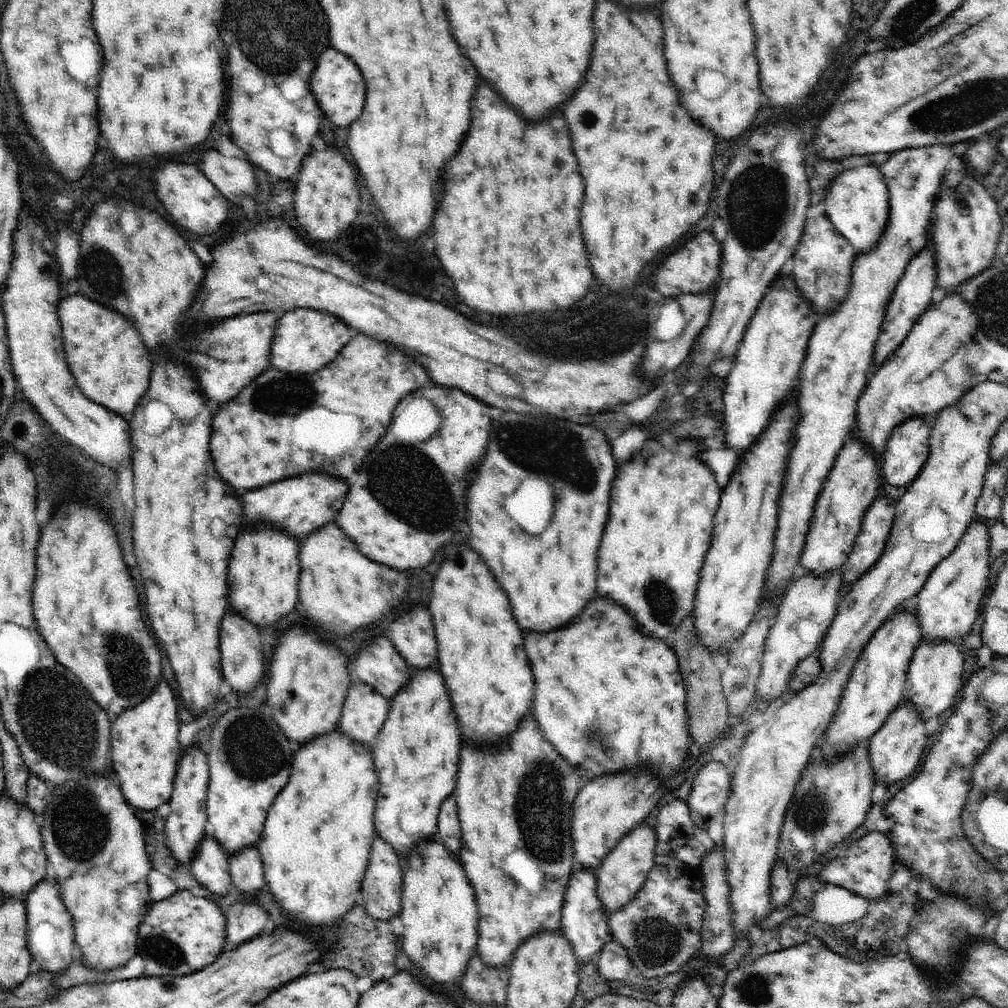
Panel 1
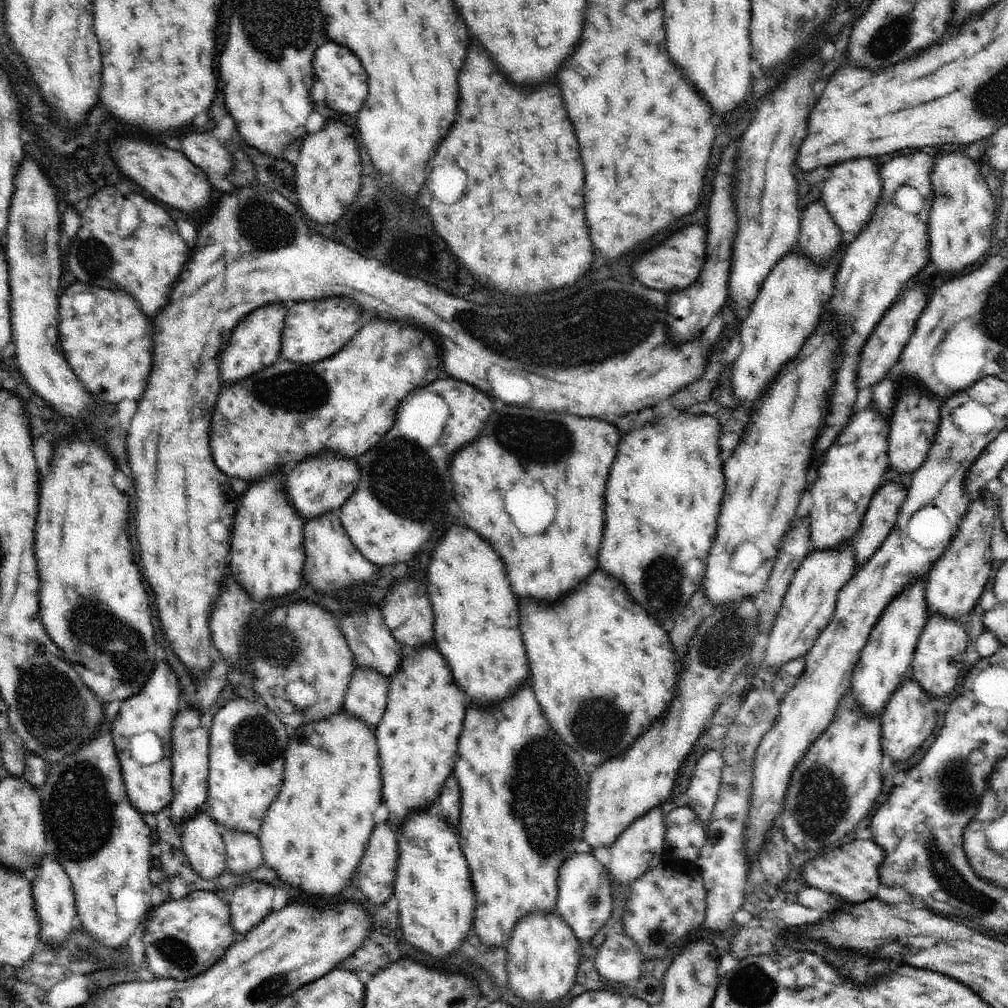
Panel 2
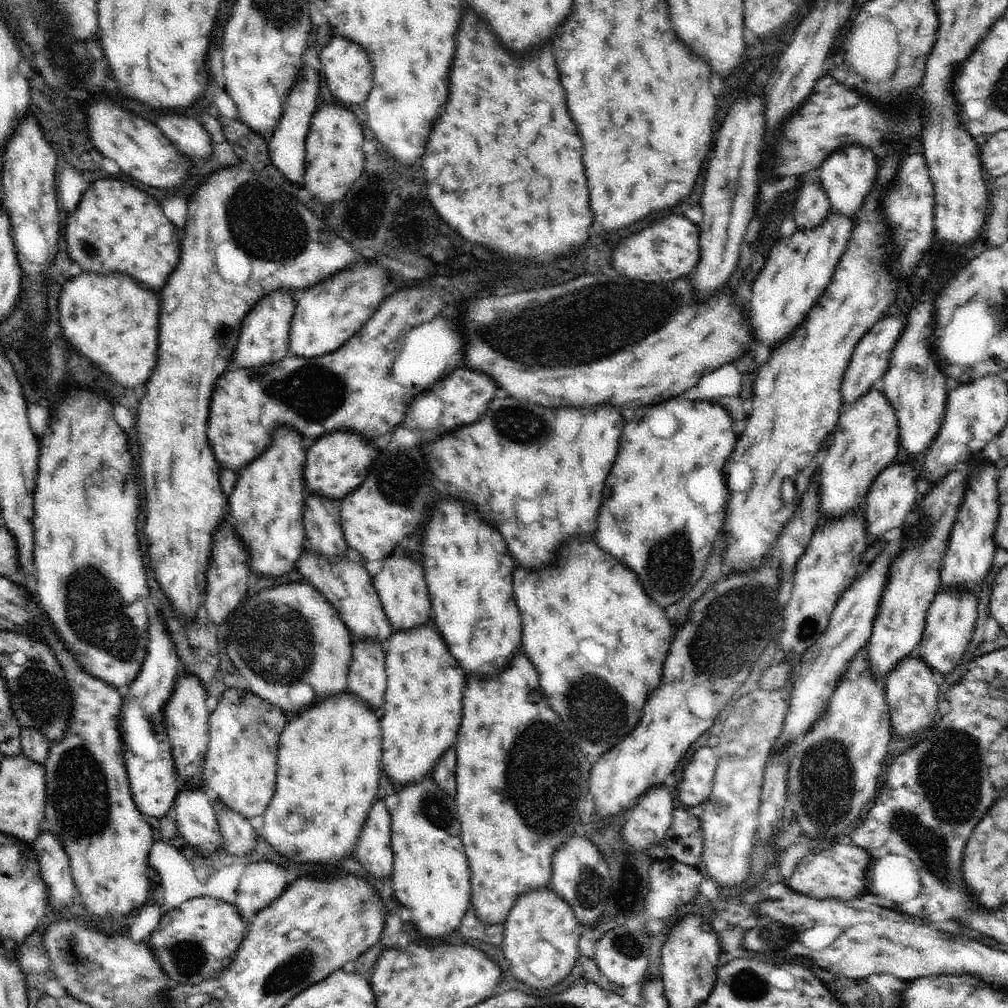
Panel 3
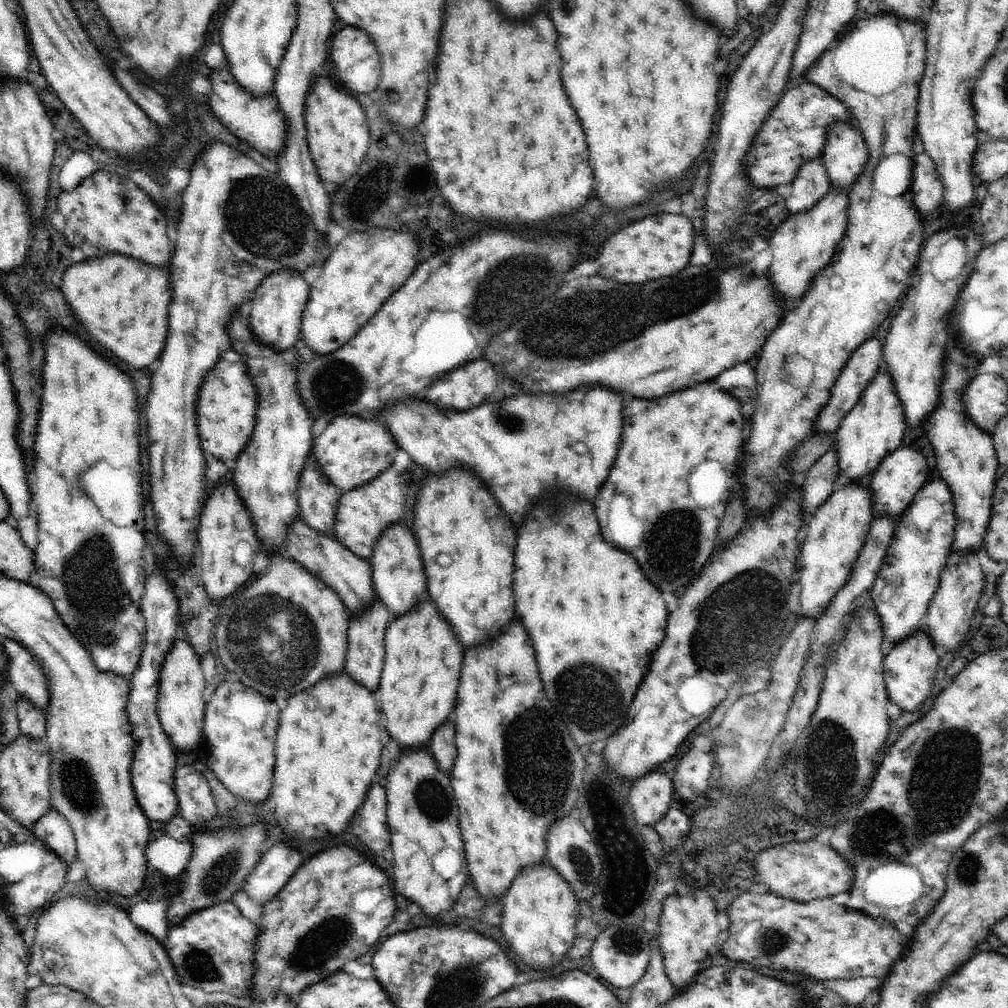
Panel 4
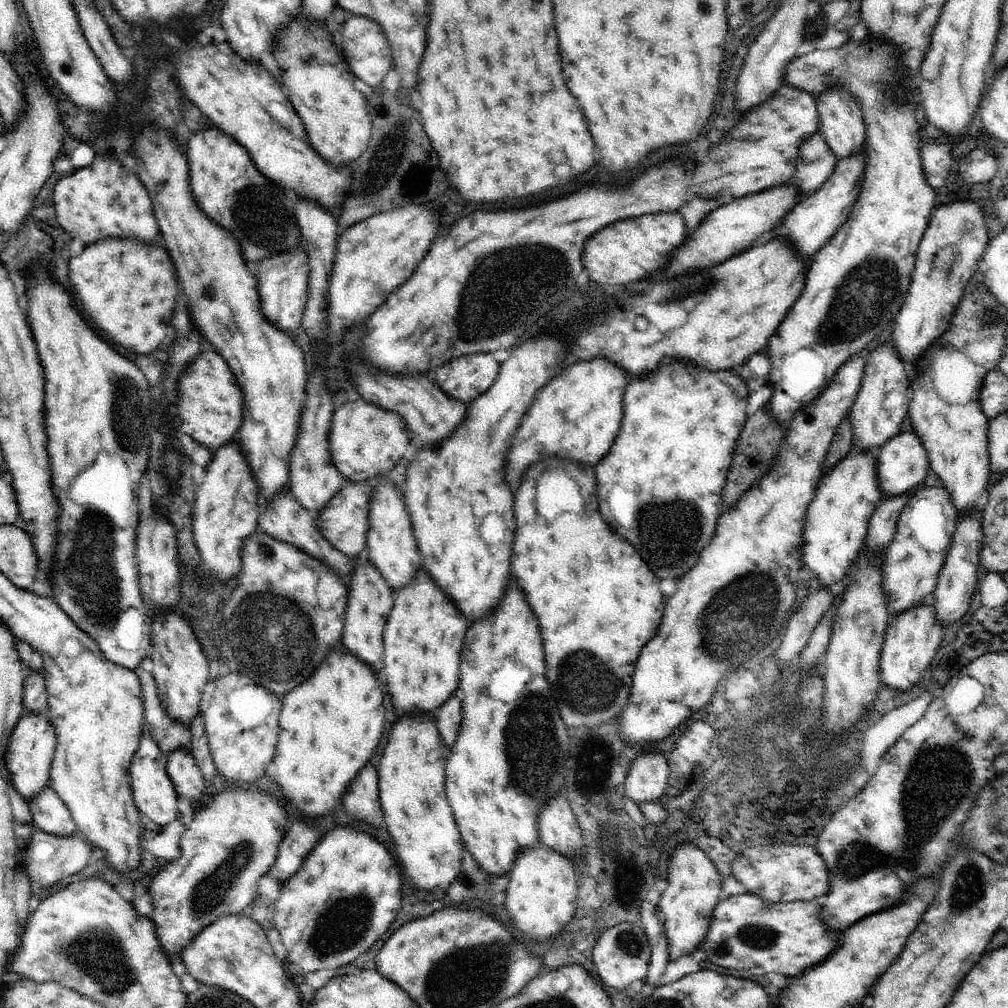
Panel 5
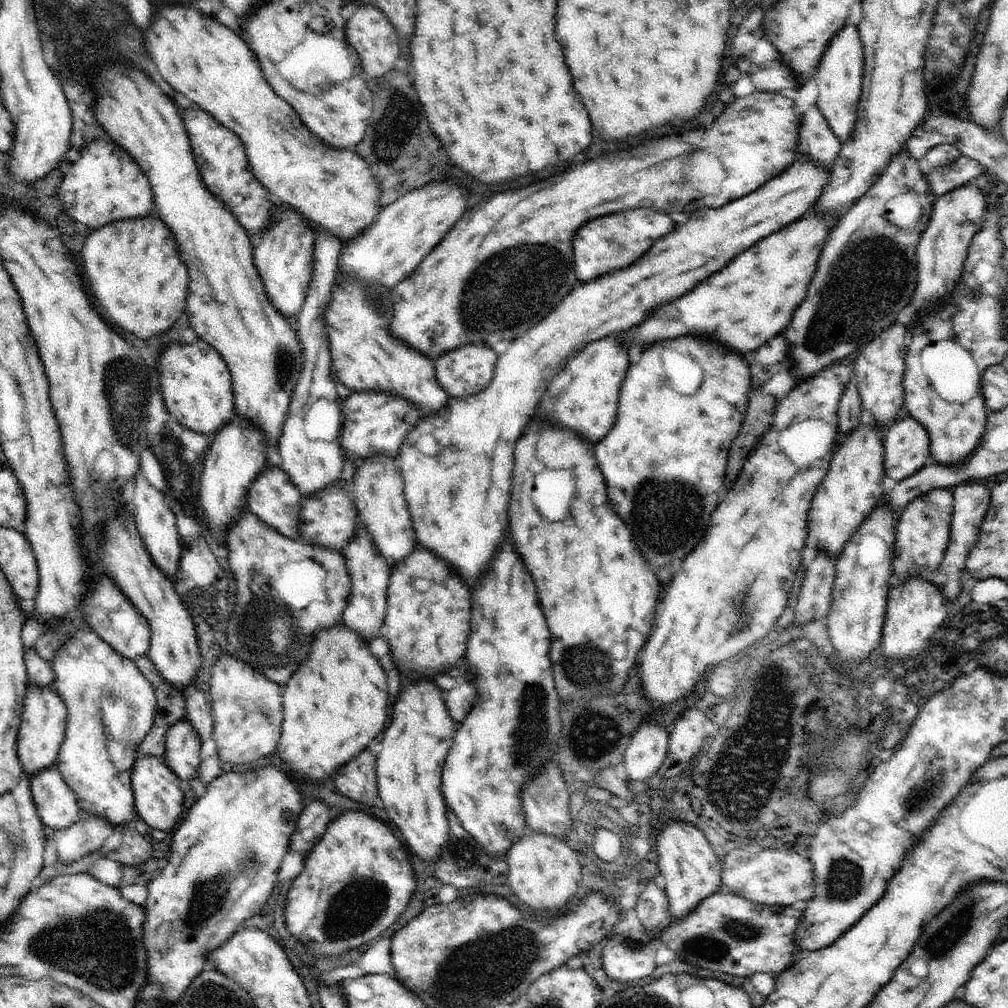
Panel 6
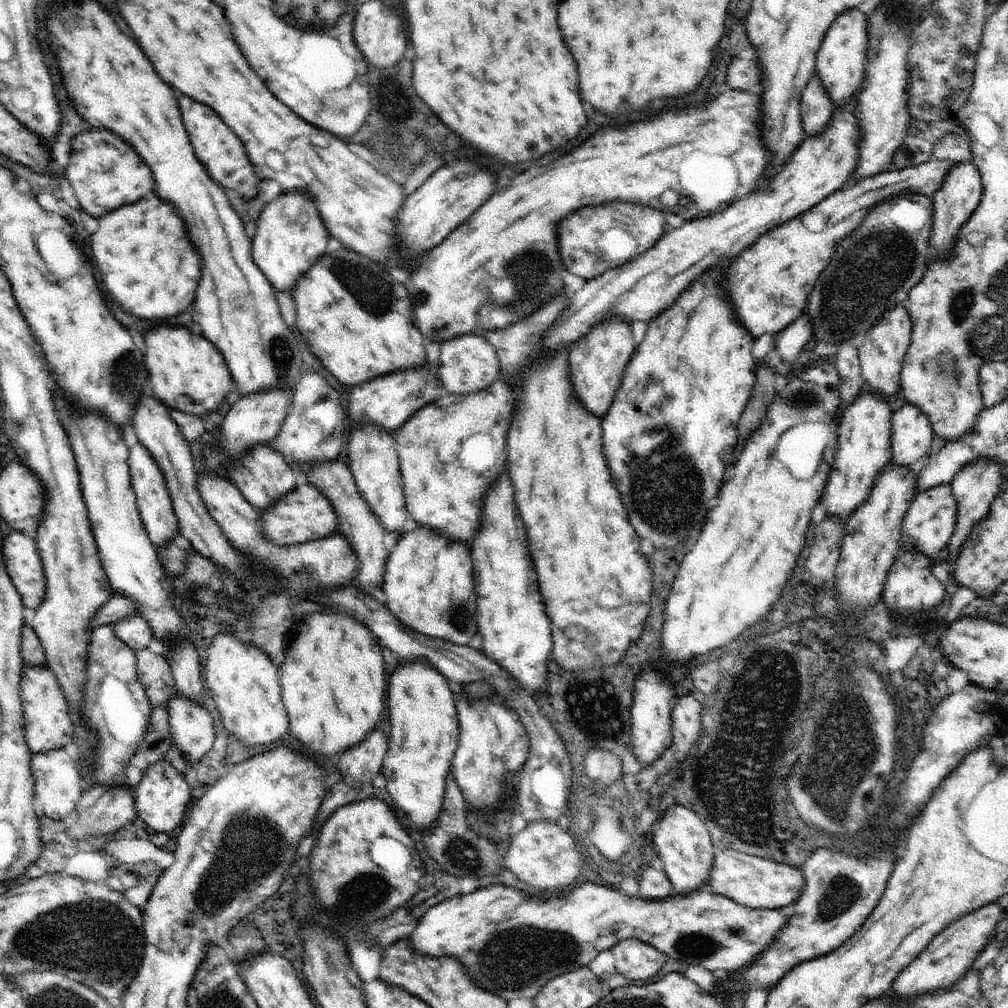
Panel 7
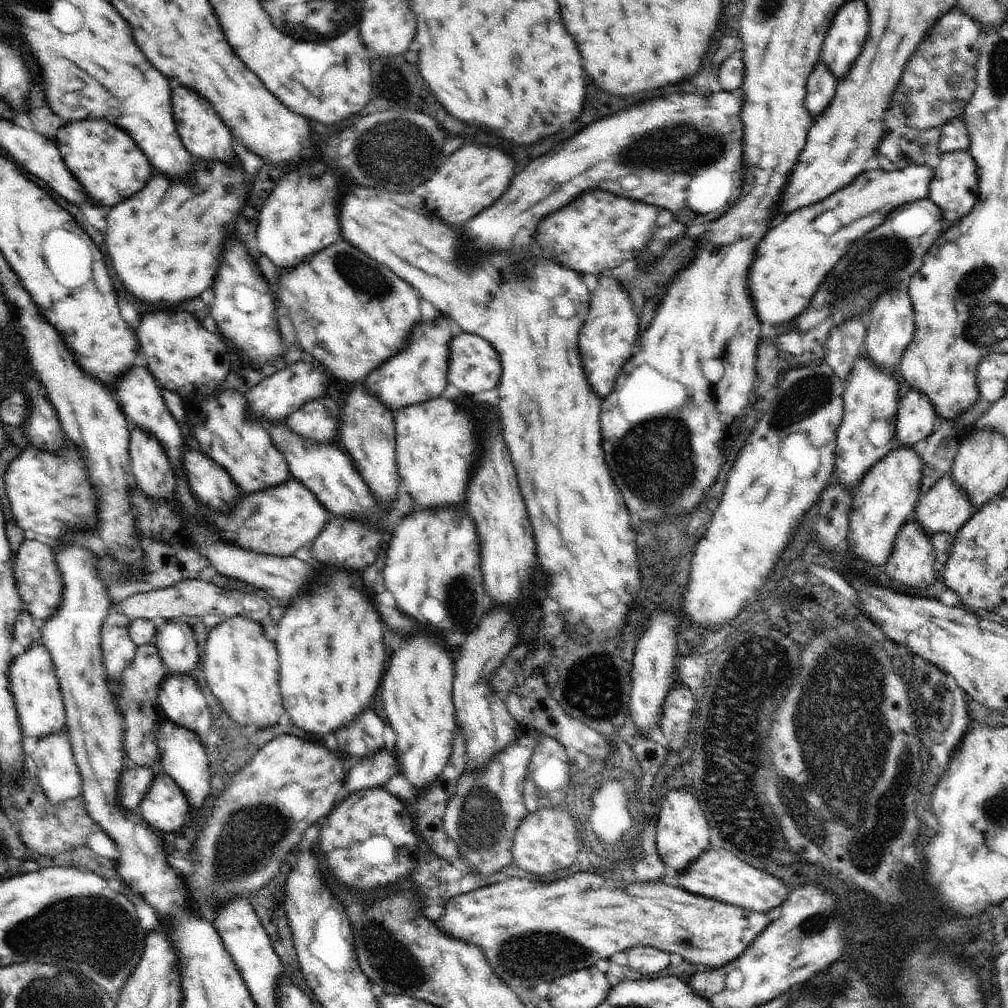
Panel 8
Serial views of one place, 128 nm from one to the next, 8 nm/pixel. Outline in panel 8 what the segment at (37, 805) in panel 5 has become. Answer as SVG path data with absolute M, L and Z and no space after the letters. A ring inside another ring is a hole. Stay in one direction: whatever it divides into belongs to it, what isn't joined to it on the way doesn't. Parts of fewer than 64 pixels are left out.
M66 730L58 732L58 734L48 734L44 738L38 740L36 750L30 754L30 762L38 768L36 772L38 783L42 792L46 794L46 798L50 800L50 804L60 806L66 800L72 800L82 794L82 779L81 774L76 764L70 736Z

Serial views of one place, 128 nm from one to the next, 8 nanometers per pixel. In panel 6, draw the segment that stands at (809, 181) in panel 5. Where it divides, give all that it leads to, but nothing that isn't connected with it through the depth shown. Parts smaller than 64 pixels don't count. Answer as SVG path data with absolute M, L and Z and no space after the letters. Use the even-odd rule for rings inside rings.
M812 106L804 114L804 120L800 126L799 144L800 152L808 156L808 160L814 162L816 166L830 168L832 162L838 158L840 142L832 134L832 130L828 130L828 124L824 122L824 116L816 106Z

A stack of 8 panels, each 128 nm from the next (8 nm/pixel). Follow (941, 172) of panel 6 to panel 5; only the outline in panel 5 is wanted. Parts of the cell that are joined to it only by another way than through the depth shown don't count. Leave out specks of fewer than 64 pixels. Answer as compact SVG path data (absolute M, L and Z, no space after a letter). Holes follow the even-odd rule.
M991 147L976 148L959 158L958 174L964 182L989 183L996 176L998 164Z

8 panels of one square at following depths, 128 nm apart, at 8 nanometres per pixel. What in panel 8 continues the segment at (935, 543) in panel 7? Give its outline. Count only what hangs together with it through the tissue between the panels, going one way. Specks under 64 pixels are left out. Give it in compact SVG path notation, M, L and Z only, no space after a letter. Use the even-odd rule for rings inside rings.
M942 478L924 497L919 498L910 519L924 530L928 538L937 533L956 536L975 512L977 510L972 507L964 490L952 478Z

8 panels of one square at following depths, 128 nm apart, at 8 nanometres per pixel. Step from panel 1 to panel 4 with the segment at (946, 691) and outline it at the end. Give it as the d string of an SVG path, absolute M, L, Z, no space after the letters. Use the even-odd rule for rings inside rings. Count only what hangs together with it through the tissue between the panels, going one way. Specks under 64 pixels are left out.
M951 552L940 574L938 590L934 593L926 614L920 620L920 627L932 638L934 648L941 655L954 650L960 642L964 642L972 624L972 616L977 609L978 600L982 596L982 588L986 584L985 575L982 572L979 553Z

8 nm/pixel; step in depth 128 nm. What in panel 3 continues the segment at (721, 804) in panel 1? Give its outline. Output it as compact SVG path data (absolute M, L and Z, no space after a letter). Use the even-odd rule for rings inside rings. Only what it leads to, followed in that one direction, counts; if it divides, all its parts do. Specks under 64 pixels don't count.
M704 746L692 756L684 768L684 776L680 782L680 801L688 809L700 810L710 796L718 760L717 749Z

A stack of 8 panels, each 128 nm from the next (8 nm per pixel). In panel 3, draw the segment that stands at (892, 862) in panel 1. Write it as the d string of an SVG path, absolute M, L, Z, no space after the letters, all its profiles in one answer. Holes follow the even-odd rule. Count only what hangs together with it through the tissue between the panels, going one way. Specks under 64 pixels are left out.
M833 843L818 853L812 851L801 858L792 875L783 883L787 887L789 885L794 893L818 900L825 898L852 900L852 898L866 896L868 864L870 864L870 854L864 848L858 848L852 843L848 845Z

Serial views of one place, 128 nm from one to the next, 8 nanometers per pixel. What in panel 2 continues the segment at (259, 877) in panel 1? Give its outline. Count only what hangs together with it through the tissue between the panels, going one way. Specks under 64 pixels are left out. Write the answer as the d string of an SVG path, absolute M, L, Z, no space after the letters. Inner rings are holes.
M226 826L220 827L226 849L226 870L232 874L257 871L264 862L259 838L250 832L238 832Z

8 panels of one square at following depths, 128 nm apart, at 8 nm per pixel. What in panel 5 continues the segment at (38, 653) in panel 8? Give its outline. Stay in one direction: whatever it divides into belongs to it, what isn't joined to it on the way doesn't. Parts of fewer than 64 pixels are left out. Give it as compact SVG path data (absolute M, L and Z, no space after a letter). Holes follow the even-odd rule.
M48 706L36 714L25 712L16 723L6 750L6 768L10 772L10 780L28 803L48 786L49 770L55 755L57 736L54 728L56 726L50 724L46 714L48 714Z

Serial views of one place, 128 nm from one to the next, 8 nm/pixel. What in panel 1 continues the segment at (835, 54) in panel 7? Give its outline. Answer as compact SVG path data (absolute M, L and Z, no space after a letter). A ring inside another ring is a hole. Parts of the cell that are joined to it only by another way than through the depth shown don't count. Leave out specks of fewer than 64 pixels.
M876 166L852 168L836 176L823 200L828 220L842 236L846 236L846 240L850 240L858 254L872 252L878 246L878 238L884 234L890 218L890 193L882 172Z

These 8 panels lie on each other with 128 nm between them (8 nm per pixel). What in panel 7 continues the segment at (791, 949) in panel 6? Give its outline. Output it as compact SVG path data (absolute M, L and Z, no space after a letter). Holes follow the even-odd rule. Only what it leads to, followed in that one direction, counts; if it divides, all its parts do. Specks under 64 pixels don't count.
M586 882L570 896L559 893L530 898L530 894L512 886L492 884L467 895L453 896L430 908L410 933L410 946L414 952L434 958L454 956L464 964L478 986L509 1001L512 998L534 998L554 978L588 967L602 952L611 951L622 940L633 938L654 946L674 960L700 964L710 972L726 975L752 966L754 958L772 944L786 924L788 916L784 916L780 909L750 908L708 890L694 890L684 897L674 893L667 900L650 901L639 895L621 893L616 888Z

